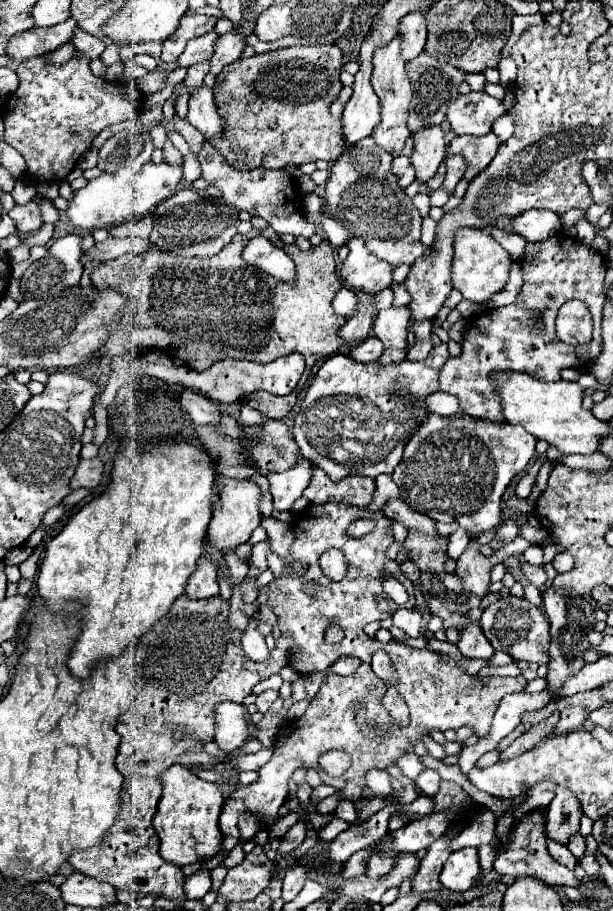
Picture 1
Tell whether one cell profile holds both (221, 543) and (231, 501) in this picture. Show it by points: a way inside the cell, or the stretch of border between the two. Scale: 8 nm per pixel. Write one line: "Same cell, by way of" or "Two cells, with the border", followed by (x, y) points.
Same cell, by way of (229, 522)

